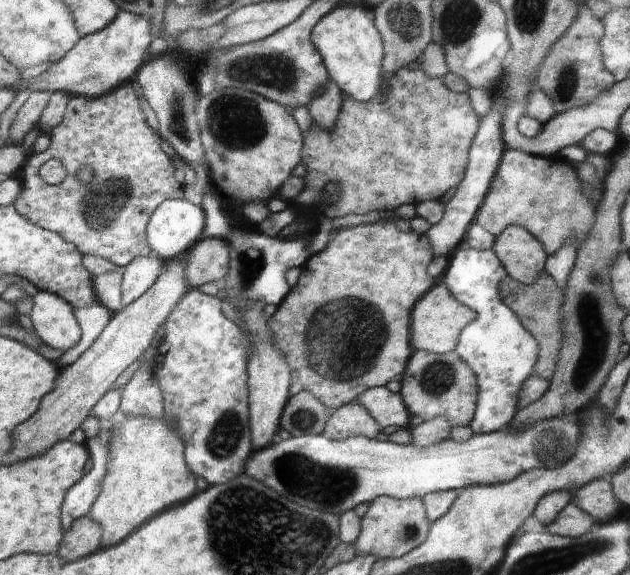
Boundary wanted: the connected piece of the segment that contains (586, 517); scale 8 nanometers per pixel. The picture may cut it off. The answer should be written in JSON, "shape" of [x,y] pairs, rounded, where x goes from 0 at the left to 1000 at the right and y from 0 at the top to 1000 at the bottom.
{"shape":[[[903,875],[884,894],[878,911],[868,918],[868,923],[881,932],[916,936],[916,932],[932,929],[941,915],[944,915],[944,901],[917,878]]]}

